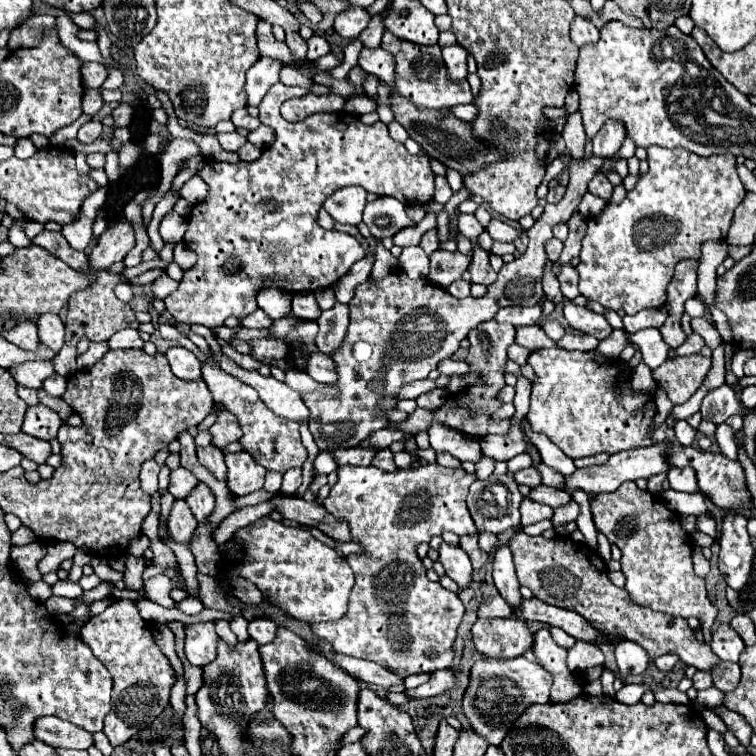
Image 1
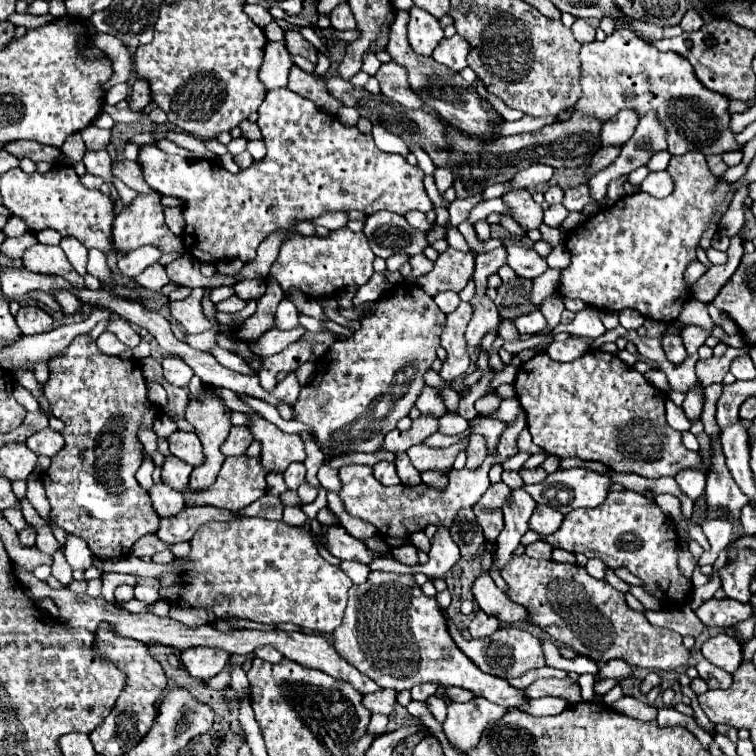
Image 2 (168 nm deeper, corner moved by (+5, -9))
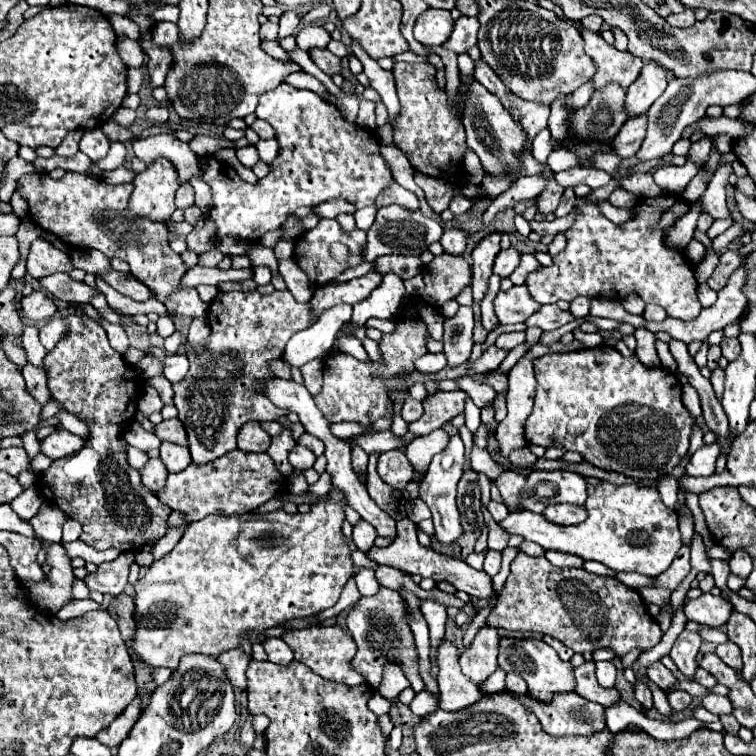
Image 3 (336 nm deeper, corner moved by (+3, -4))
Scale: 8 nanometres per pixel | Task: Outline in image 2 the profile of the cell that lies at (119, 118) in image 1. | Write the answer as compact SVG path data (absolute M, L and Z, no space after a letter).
M136 80L132 94L128 98L128 108L134 112L140 112L148 102L150 102L150 92L148 92L146 84L142 84L142 80Z

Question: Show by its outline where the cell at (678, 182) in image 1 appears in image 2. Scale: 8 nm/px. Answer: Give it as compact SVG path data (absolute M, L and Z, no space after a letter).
M690 152L684 156L672 156L668 164L668 174L674 180L674 190L666 198L654 198L650 194L630 194L618 200L614 206L602 208L596 216L586 218L576 226L566 240L566 248L572 256L568 268L562 270L560 294L570 298L580 298L588 306L594 306L604 312L622 312L626 308L640 312L644 318L658 322L674 322L690 298L684 284L684 270L690 262L696 260L696 250L702 234L710 224L718 224L728 212L734 198L730 182L722 182L720 176L714 176L708 168L706 158L700 152Z

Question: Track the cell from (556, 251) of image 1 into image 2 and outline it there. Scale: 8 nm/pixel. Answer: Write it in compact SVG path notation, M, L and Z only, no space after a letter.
M508 246L508 266L524 278L536 278L548 270L546 258L542 258L534 248Z

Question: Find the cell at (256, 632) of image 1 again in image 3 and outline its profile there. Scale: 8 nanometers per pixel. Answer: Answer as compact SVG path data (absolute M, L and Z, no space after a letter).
M270 637L268 643L264 643L264 649L266 649L266 653L268 653L268 661L272 661L272 663L288 665L288 663L292 663L292 659L294 659L294 651L292 651L282 639Z

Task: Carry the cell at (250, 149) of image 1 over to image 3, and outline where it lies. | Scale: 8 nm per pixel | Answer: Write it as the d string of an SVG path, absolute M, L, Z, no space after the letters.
M248 145L248 147L240 147L240 149L236 149L236 157L238 157L238 161L240 161L244 167L254 167L254 165L260 161L258 151L256 151L254 145Z

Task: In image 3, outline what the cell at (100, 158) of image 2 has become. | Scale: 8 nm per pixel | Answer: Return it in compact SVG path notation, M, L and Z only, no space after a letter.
M96 127L96 129L84 131L84 137L80 141L80 151L86 153L92 161L98 161L98 159L106 157L108 149L110 149L110 141L102 133L102 129Z

